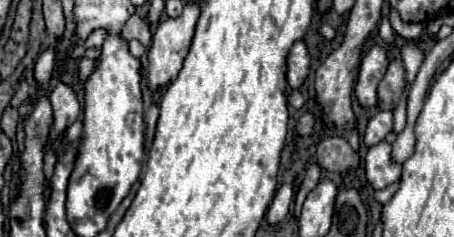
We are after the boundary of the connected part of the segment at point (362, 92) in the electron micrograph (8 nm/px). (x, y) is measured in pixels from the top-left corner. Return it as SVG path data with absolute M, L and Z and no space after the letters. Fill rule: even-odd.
M373 47L361 61L361 71L357 76L355 95L363 107L375 107L379 103L377 85L387 69L387 51L381 47Z

